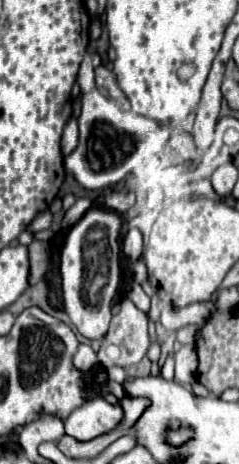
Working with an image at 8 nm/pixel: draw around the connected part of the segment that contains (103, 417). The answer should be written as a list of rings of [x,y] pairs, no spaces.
[[[95,398],[79,406],[65,420],[65,434],[75,440],[93,440],[113,430],[123,418],[121,406],[113,406],[103,398]]]

